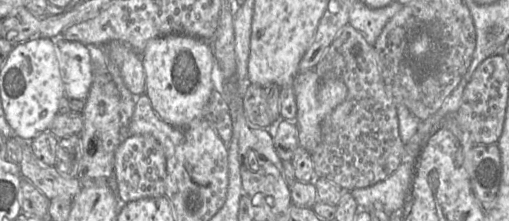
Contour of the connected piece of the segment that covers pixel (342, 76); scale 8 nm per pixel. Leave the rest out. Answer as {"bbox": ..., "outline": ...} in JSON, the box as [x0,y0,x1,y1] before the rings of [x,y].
{"bbox":[309,25,405,191],"outline":[[[350,25],[344,26],[332,41],[324,57],[313,68],[321,79],[342,80],[347,86],[345,100],[323,121],[321,142],[314,152],[309,152],[314,166],[315,178],[325,178],[351,191],[372,186],[394,173],[405,160],[405,144],[399,132],[397,105],[387,92],[377,65],[377,54],[364,36]]]}

